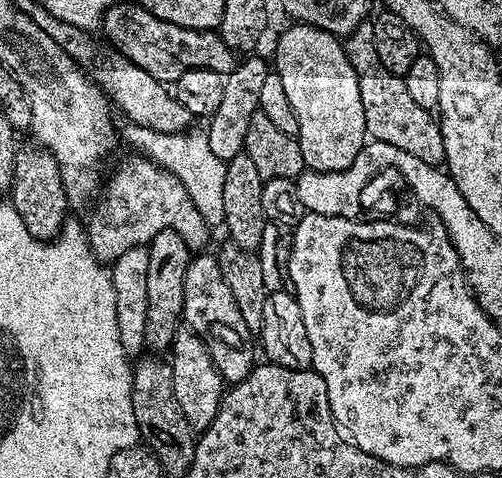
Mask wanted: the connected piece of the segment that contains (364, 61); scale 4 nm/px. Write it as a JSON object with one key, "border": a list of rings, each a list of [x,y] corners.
{"border":[[[365,22],[343,41],[346,58],[350,58],[350,66],[354,66],[358,74],[358,90],[362,94],[362,110],[366,110],[368,136],[378,142],[390,142],[390,146],[398,146],[398,150],[406,150],[427,164],[443,165],[444,143],[437,117],[412,101],[402,76],[396,76],[382,66],[382,58],[378,58],[378,50],[374,50],[373,34],[372,23]]]}

